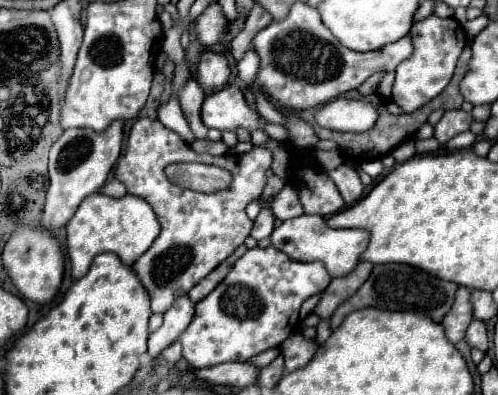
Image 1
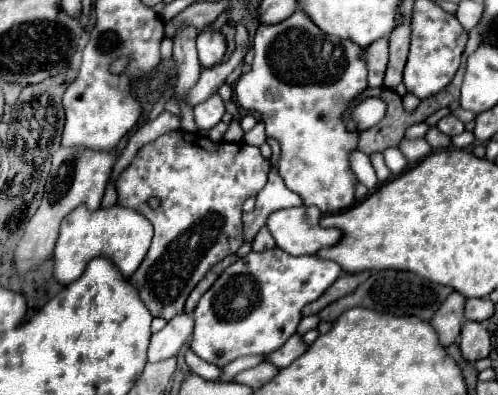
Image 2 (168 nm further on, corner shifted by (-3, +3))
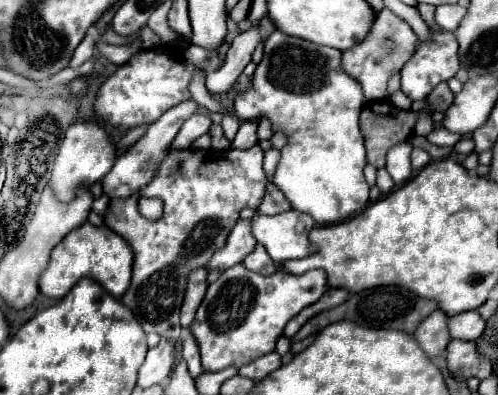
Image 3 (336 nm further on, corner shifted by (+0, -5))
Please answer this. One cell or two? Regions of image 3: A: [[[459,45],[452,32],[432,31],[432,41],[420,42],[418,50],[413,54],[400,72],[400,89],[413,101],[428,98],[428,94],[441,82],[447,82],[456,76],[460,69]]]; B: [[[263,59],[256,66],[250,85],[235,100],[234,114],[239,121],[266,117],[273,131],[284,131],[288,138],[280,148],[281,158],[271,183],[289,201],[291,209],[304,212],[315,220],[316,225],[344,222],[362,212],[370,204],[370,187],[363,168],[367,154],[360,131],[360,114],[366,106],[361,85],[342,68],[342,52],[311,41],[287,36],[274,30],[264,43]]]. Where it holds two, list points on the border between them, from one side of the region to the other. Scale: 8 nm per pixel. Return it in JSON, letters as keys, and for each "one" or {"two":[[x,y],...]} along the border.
{"A":"one","B":"one"}

